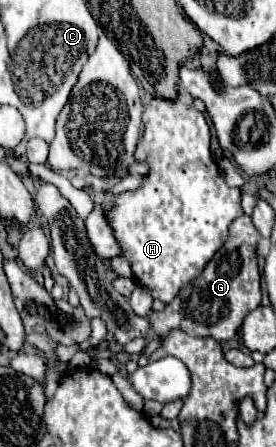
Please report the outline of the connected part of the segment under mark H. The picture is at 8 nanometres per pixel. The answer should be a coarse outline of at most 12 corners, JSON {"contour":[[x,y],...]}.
{"contour":[[150,97],[136,191],[84,189],[154,299],[242,215],[192,97]]}

